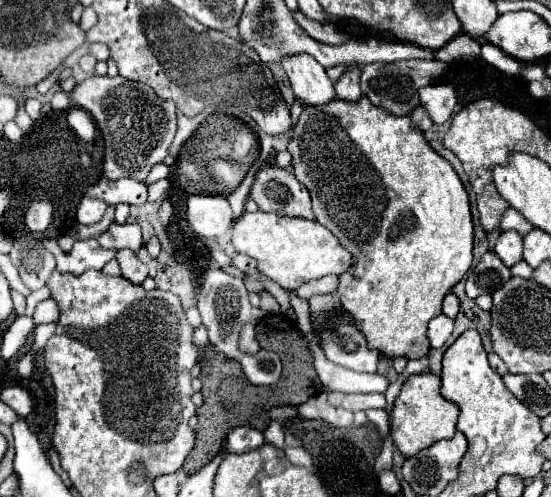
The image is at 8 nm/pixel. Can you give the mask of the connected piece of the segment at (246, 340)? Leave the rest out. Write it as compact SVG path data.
M247 324L247 326L243 326L241 332L243 332L243 334L241 334L241 340L239 340L239 346L241 346L245 352L249 352L249 354L259 352L259 342L257 342L257 338L255 338L255 326L253 326L253 324Z

